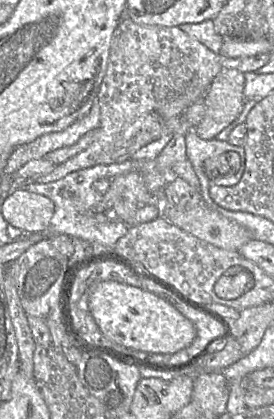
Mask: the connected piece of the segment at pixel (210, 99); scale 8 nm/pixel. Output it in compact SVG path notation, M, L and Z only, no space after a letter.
M223 69L211 82L205 96L205 112L194 129L203 140L211 140L240 115L244 105L245 74Z

